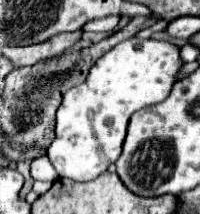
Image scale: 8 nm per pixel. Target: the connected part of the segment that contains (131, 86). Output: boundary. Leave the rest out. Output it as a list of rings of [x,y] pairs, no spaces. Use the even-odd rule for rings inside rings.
[[[132,36],[128,40],[122,40],[116,44],[110,52],[106,52],[90,70],[86,82],[80,86],[68,90],[64,94],[64,100],[58,108],[58,120],[56,120],[56,138],[48,146],[48,158],[52,166],[56,168],[60,178],[70,178],[78,182],[88,182],[100,176],[110,164],[114,164],[122,154],[122,144],[126,136],[126,126],[130,116],[146,106],[152,106],[156,102],[162,102],[168,98],[172,86],[178,80],[178,74],[182,70],[184,62],[180,58],[180,46],[168,42],[168,40],[142,40],[138,36]]]

